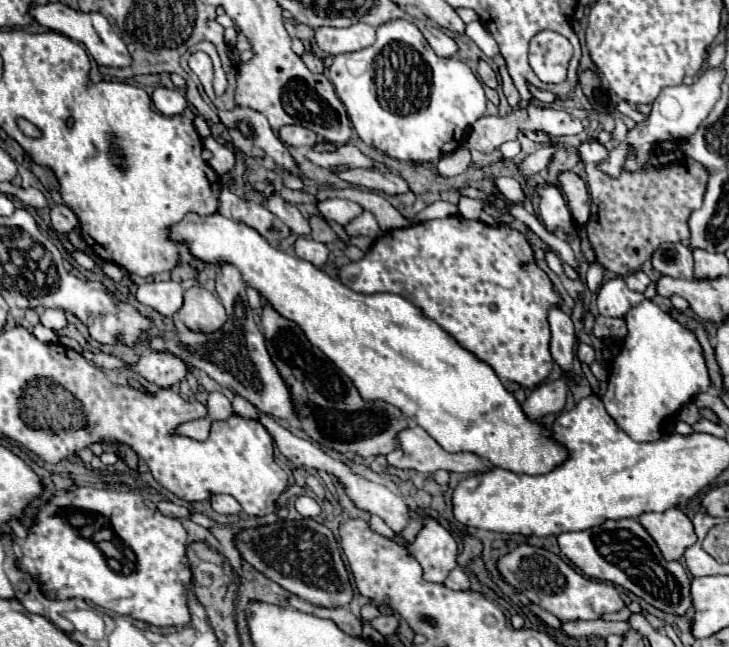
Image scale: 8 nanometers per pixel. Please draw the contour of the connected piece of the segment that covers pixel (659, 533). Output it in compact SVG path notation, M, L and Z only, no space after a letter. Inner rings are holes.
M677 507L663 513L643 513L639 517L639 523L657 541L667 561L681 559L685 549L697 541L691 519Z

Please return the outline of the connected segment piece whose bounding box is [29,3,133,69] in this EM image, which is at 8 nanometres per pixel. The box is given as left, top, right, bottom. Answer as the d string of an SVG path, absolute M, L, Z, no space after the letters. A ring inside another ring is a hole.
M45 3L45 5L31 5L29 7L29 15L43 27L51 29L51 31L57 31L57 33L63 33L75 41L81 41L89 55L97 61L97 65L101 67L115 67L115 69L125 69L125 67L131 67L133 59L131 59L131 53L127 49L127 45L117 37L117 33L111 29L109 21L101 15L101 13L81 13L81 11L73 11L61 3Z

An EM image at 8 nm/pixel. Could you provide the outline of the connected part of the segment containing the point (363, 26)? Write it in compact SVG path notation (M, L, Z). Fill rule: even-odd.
M355 23L345 29L337 27L319 27L315 31L315 39L319 49L323 49L329 55L359 51L363 47L369 47L375 41L375 27L367 23Z

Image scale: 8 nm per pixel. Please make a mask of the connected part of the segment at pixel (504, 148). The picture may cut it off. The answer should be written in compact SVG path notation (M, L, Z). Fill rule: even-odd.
M517 139L507 141L507 143L503 143L503 145L499 147L499 151L501 151L503 159L513 159L515 155L519 155L519 151L521 151L521 143L519 143Z

